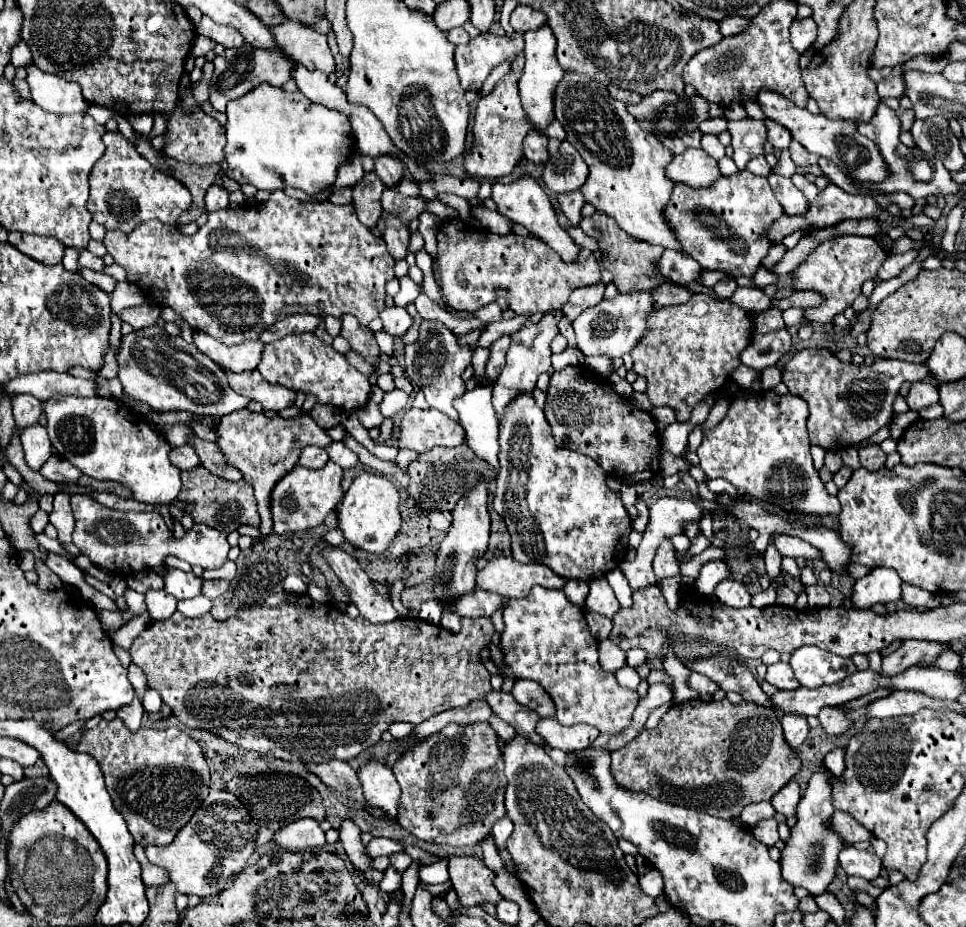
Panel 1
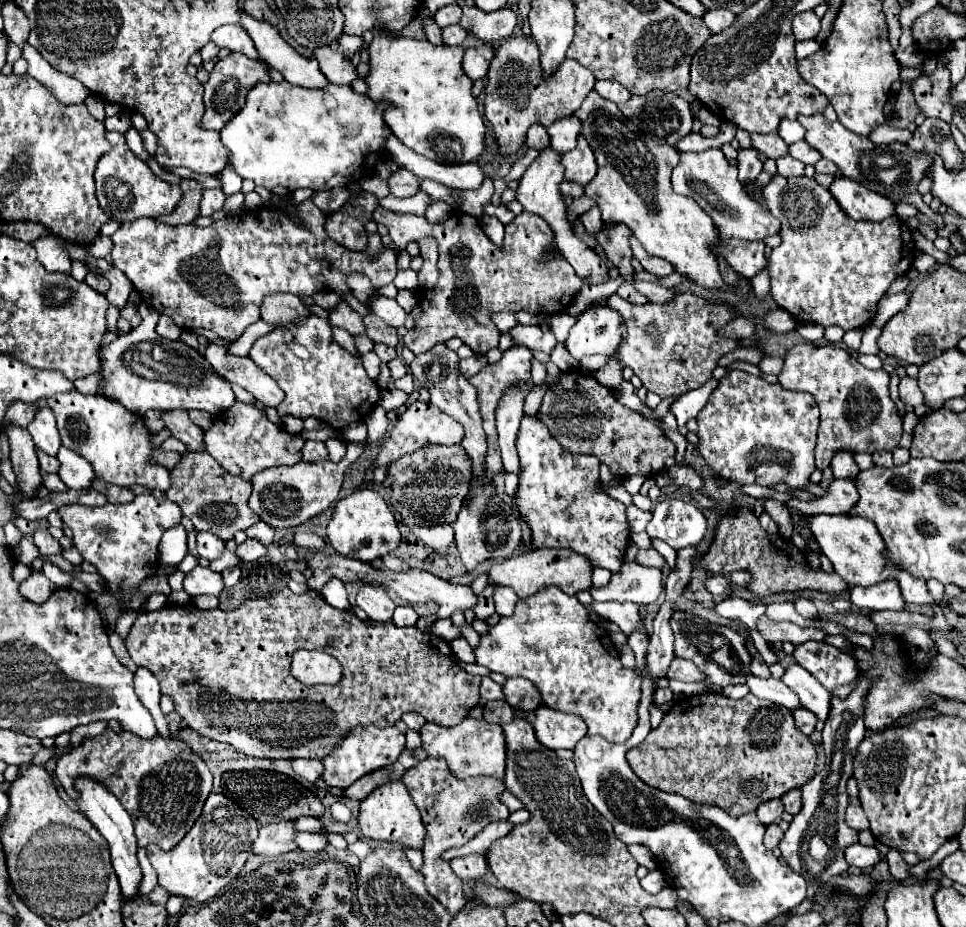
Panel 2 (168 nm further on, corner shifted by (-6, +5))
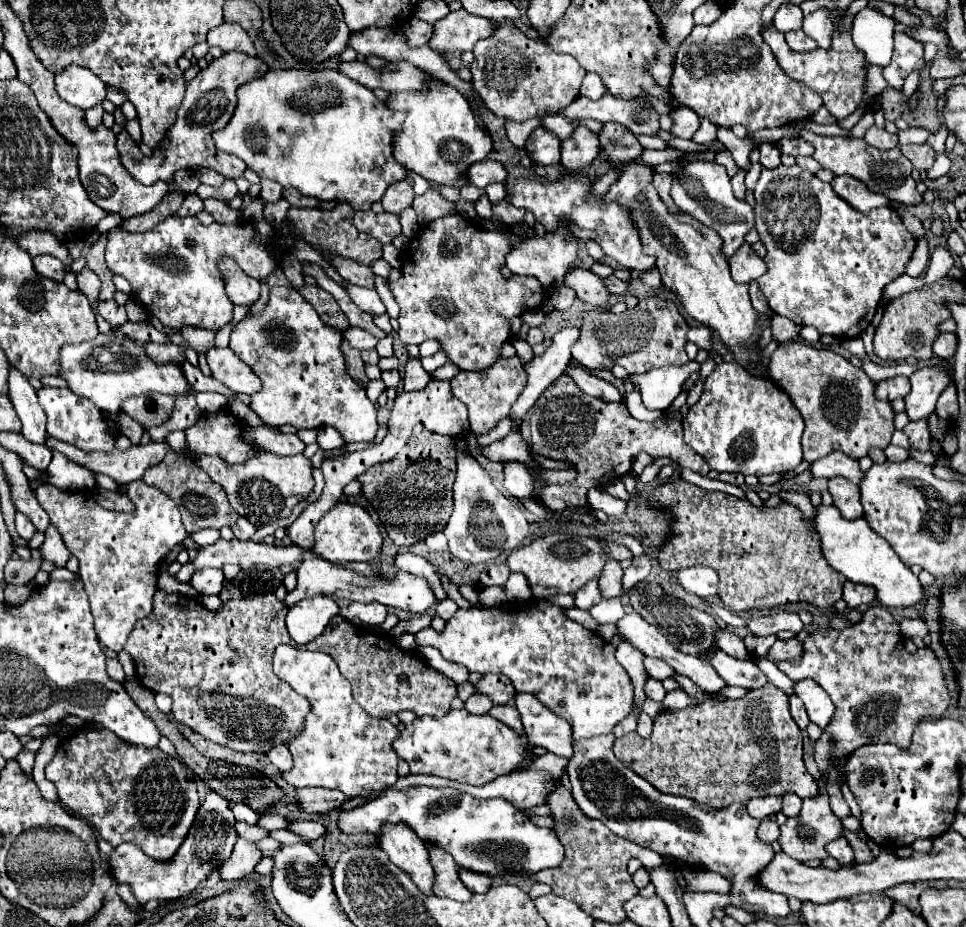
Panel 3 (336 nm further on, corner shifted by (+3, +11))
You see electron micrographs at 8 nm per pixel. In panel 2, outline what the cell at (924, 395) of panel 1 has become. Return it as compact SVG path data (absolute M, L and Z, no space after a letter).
M905 376L899 384L899 398L903 404L907 406L919 406L925 402L925 396L921 394L921 388L917 386L917 382L909 376Z

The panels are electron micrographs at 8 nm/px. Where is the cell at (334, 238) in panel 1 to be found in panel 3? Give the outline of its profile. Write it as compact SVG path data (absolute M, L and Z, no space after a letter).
M170 216L150 232L130 234L120 228L108 232L108 268L126 278L132 286L132 296L168 328L192 324L218 332L222 326L232 322L234 306L224 292L224 280L218 270L218 260L222 256L236 258L248 276L262 280L280 266L282 250L274 234L260 236L248 220L240 220L236 224L214 222L204 226L192 216Z

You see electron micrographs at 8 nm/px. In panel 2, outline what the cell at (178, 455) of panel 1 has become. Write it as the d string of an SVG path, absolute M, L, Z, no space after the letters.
M155 452L153 454L155 462L159 462L161 466L167 466L171 470L173 470L173 466L177 466L179 458L181 458L181 454L177 454L177 452Z

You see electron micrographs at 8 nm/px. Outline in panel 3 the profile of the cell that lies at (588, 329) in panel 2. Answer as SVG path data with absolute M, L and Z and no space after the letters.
M562 328L556 332L552 346L542 356L532 358L524 364L528 374L528 384L520 398L514 402L510 410L510 420L514 422L514 430L520 428L524 414L536 404L540 394L560 376L570 364L570 346L576 342L580 330L578 328Z

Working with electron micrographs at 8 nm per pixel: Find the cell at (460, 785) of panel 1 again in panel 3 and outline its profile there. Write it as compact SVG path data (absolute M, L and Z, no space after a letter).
M430 848L430 862L436 872L436 896L452 898L458 902L468 902L472 898L472 892L460 882L456 864L452 864L452 856L448 856L448 852L442 848Z

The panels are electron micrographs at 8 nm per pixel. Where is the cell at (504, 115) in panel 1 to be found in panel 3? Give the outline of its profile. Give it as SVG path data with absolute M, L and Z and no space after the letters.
M510 18L496 22L496 32L480 40L474 48L472 86L486 108L498 118L528 120L544 118L566 108L578 98L586 70L568 54L556 54L542 40L530 40Z

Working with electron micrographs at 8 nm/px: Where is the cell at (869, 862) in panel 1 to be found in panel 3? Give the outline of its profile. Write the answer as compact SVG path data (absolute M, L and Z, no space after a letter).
M842 836L836 838L836 840L832 840L832 842L828 844L826 852L828 852L832 858L836 858L842 866L846 866L846 864L850 864L850 862L854 860L854 852L852 852L850 844L848 844Z

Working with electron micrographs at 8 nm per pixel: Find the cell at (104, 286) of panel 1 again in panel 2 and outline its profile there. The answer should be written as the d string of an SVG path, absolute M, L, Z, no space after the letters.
M89 272L87 278L85 278L85 282L87 282L93 290L97 290L97 292L101 292L101 294L107 294L107 290L109 290L109 280L107 280L103 274L93 274L93 272Z

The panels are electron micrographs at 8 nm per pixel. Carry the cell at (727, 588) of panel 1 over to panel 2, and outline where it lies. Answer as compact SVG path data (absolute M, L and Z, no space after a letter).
M711 576L705 586L713 596L733 596L733 586L727 576Z

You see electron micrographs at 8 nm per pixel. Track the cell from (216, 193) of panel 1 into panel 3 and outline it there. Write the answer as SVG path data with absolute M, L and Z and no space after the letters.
M188 194L182 202L182 206L178 208L176 216L196 216L202 210L204 210L204 202L196 194Z

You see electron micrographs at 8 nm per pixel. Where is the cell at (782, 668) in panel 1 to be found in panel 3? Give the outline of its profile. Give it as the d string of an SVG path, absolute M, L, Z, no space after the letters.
M802 680L802 682L794 684L794 690L796 690L796 696L802 698L810 720L824 730L834 714L832 700L826 696L826 692L814 680Z

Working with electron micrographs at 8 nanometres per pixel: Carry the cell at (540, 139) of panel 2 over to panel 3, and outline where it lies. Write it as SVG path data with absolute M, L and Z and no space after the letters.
M506 120L506 136L516 148L524 148L526 138L530 136L532 130L540 126L540 120L524 120L524 122L512 122Z

